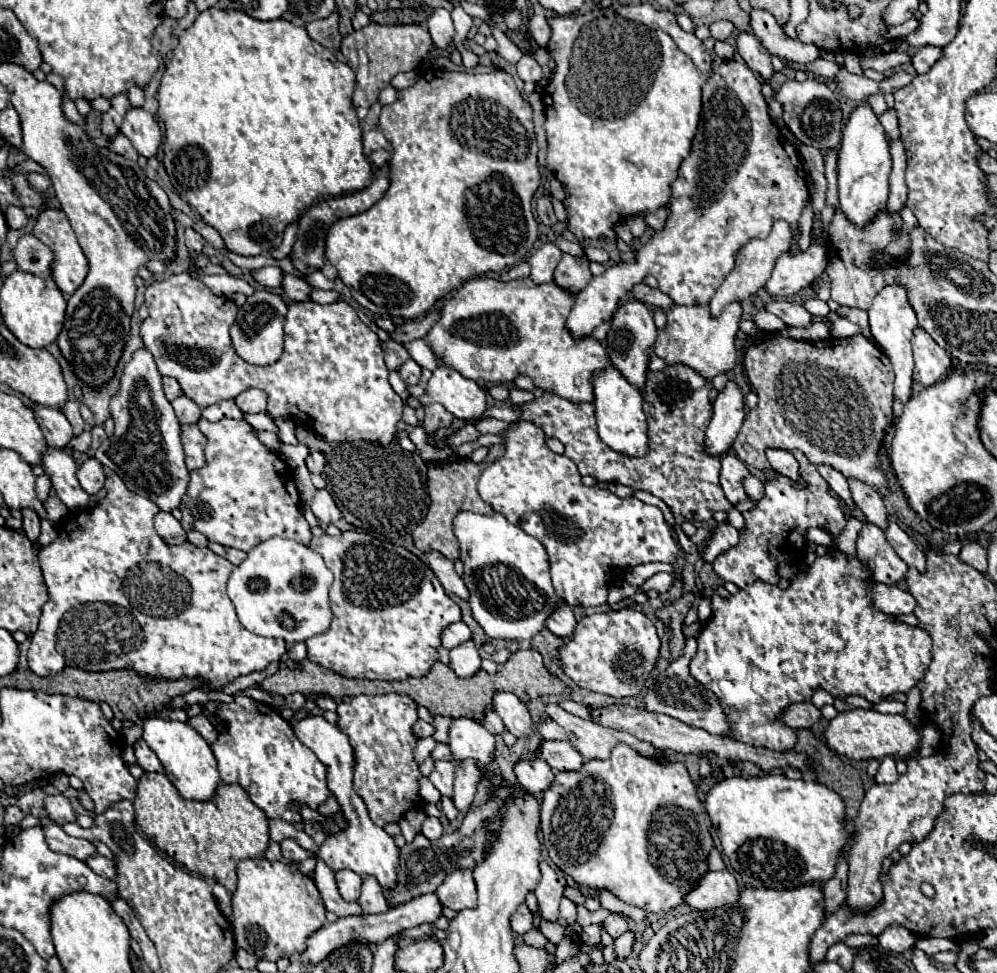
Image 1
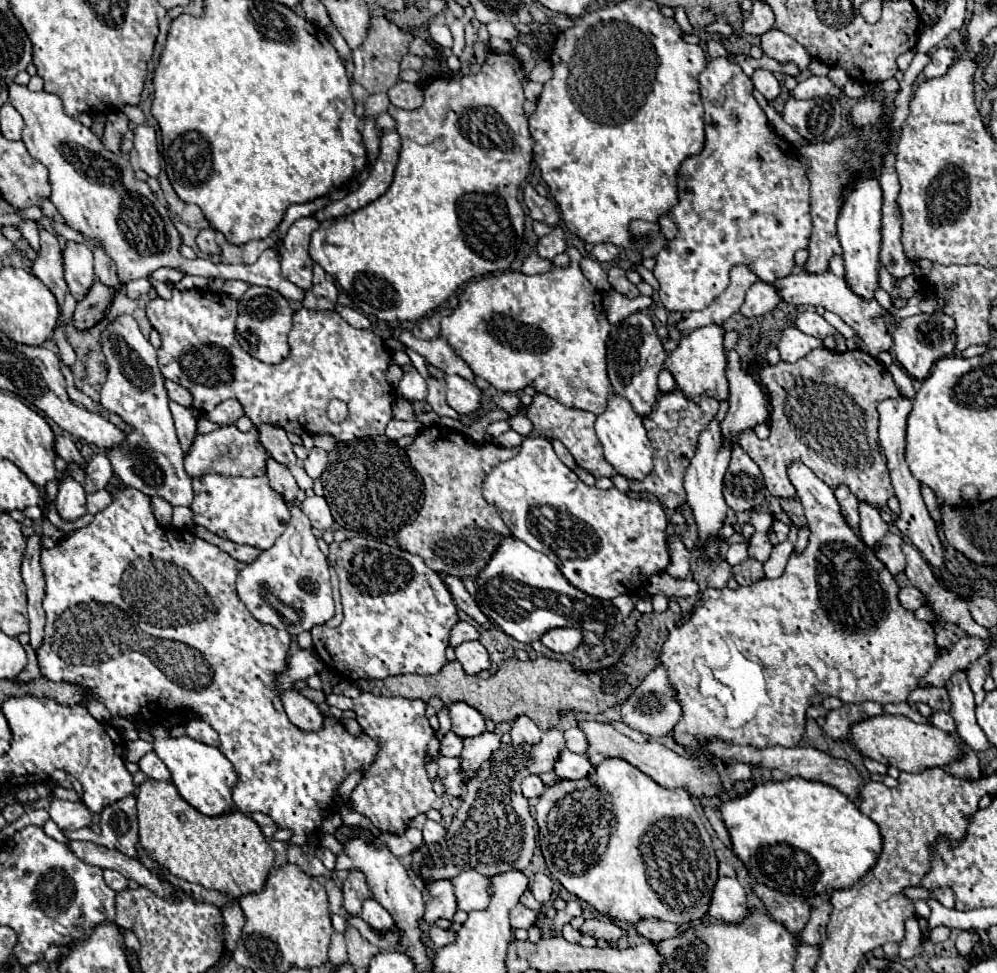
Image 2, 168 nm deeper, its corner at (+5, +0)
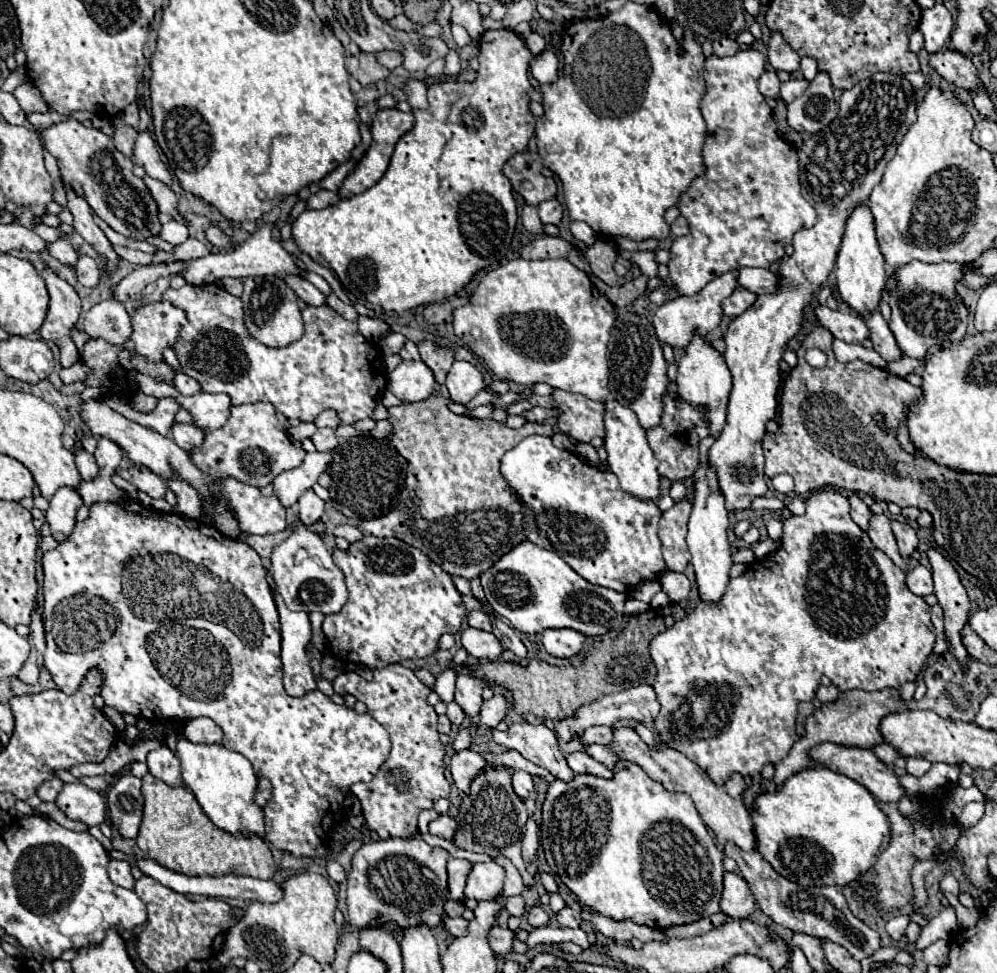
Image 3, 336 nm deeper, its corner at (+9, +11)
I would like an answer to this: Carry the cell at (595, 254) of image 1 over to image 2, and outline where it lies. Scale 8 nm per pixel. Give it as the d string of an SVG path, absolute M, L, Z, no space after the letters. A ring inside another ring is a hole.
M601 243L601 245L597 245L595 249L593 249L593 255L597 257L597 261L613 261L617 255L621 255L625 249L621 249L619 245L613 245L613 243L609 243L609 245L605 245L605 243Z

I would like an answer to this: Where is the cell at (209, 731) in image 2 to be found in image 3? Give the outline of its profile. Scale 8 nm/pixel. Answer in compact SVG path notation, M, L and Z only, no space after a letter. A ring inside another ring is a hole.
M199 716L199 718L193 718L185 724L185 730L183 730L183 736L191 742L203 742L203 744L221 744L221 738L223 738L223 732L221 728L211 720L211 718L205 718L205 716Z

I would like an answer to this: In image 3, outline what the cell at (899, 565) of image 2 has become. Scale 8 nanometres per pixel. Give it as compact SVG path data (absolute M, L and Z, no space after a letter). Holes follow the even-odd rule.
M893 520L891 528L893 528L893 534L895 534L897 546L899 546L899 554L903 558L911 558L911 554L917 548L917 534L915 534L915 530L907 522L899 522L899 520Z

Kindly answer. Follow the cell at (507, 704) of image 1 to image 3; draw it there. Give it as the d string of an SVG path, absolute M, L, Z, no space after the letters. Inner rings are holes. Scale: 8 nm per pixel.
M543 720L511 724L507 732L493 730L493 740L505 748L517 750L529 762L547 768L559 780L573 780L573 772L559 752L555 732L551 732Z

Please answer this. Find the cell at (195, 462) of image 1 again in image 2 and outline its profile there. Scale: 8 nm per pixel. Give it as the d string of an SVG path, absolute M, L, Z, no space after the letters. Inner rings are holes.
M225 425L207 435L197 433L193 447L185 457L185 471L191 477L201 477L207 473L217 473L223 477L253 477L265 473L269 457L271 457L269 451L259 441L257 427L251 427L249 431L243 433L235 425Z

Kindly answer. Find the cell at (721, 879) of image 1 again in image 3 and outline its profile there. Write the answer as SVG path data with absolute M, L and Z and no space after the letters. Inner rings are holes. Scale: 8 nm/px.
M725 872L723 894L721 894L721 912L731 918L747 918L755 910L755 898L747 882L733 872Z

